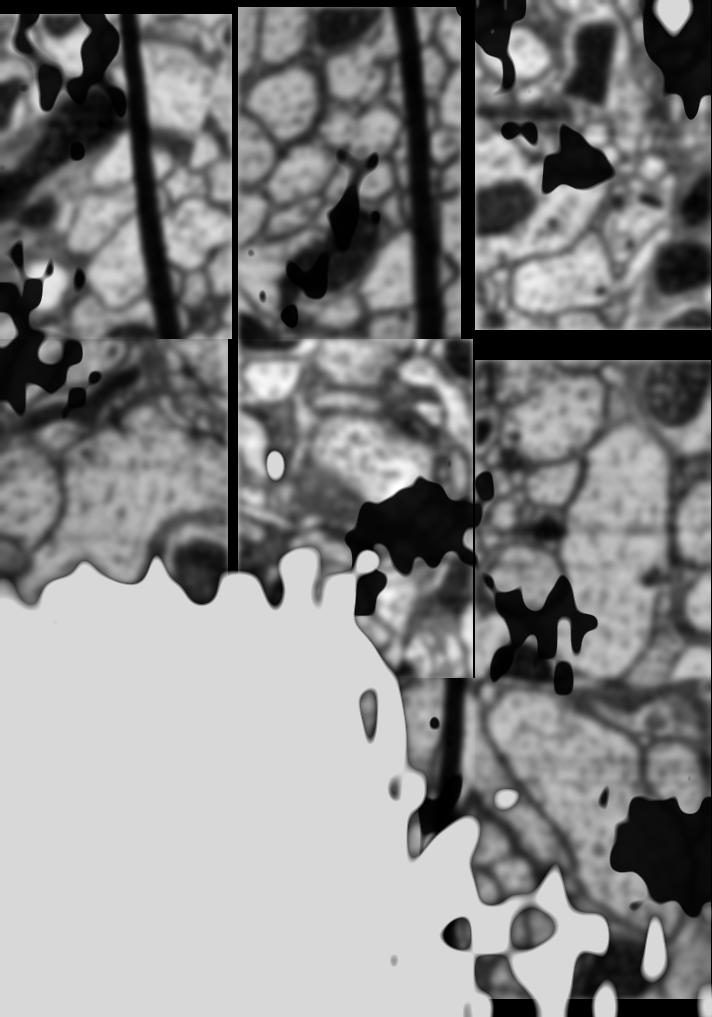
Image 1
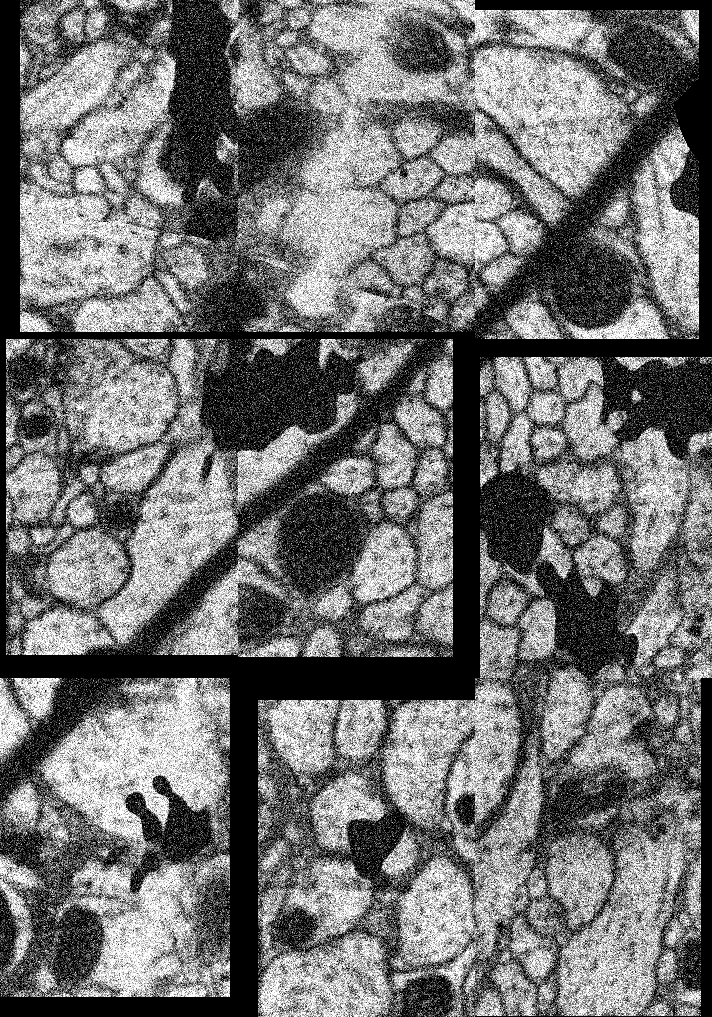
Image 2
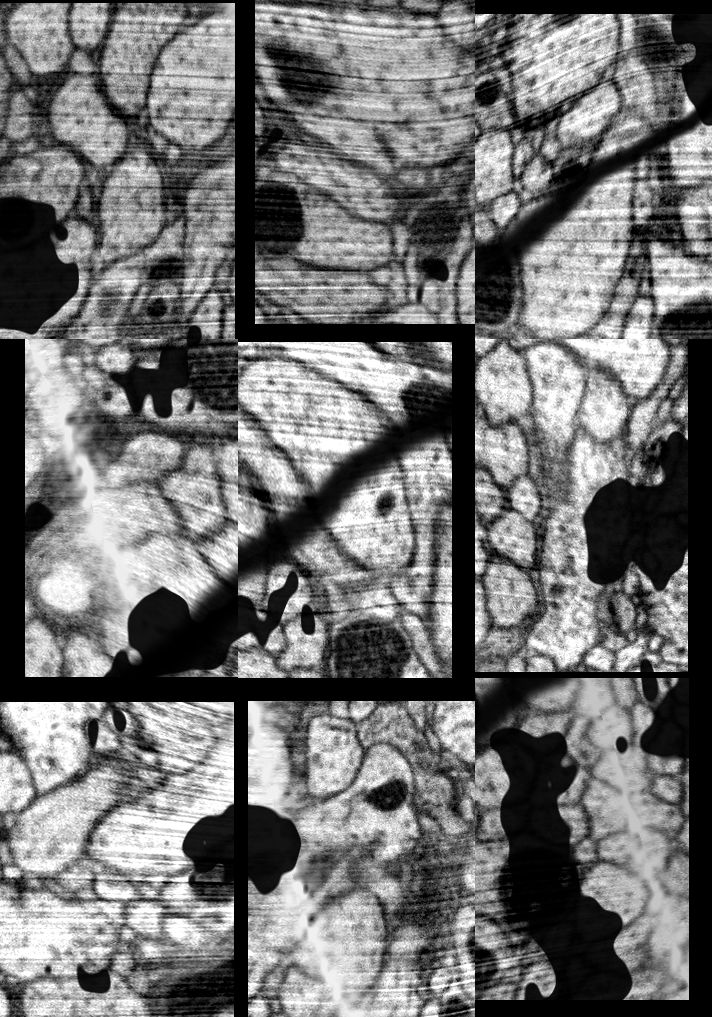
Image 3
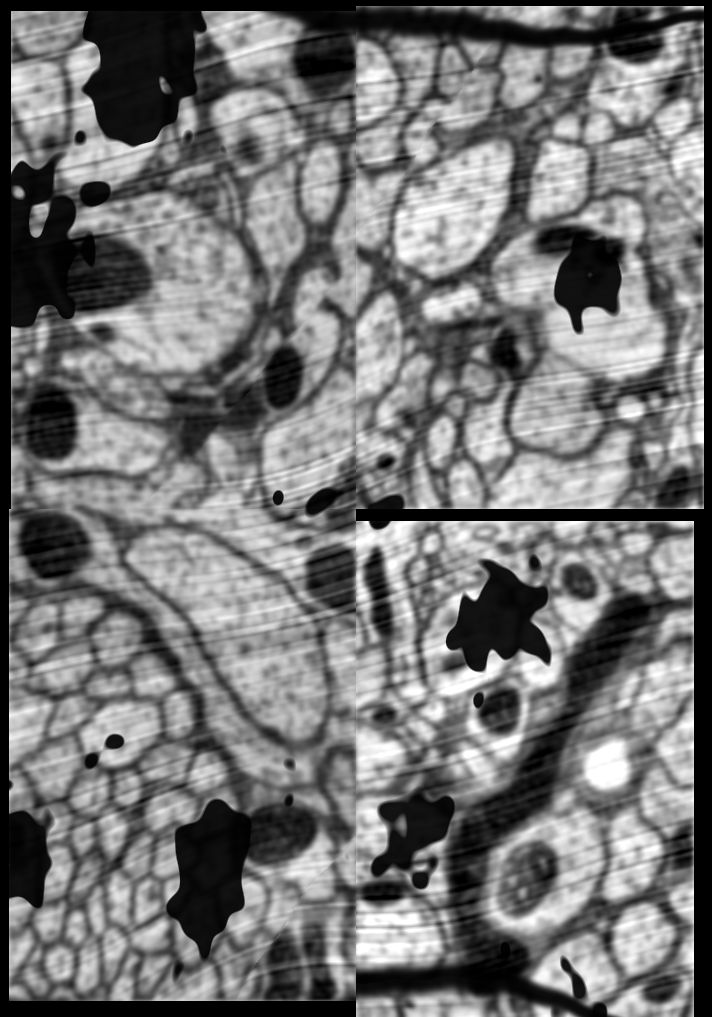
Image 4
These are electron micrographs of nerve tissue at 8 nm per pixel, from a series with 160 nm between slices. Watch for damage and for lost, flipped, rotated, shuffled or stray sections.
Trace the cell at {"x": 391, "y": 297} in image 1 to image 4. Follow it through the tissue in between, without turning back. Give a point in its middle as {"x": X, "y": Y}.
{"x": 370, "y": 86}

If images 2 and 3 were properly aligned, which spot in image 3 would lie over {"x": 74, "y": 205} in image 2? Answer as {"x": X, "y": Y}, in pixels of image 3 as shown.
{"x": 88, "y": 910}

